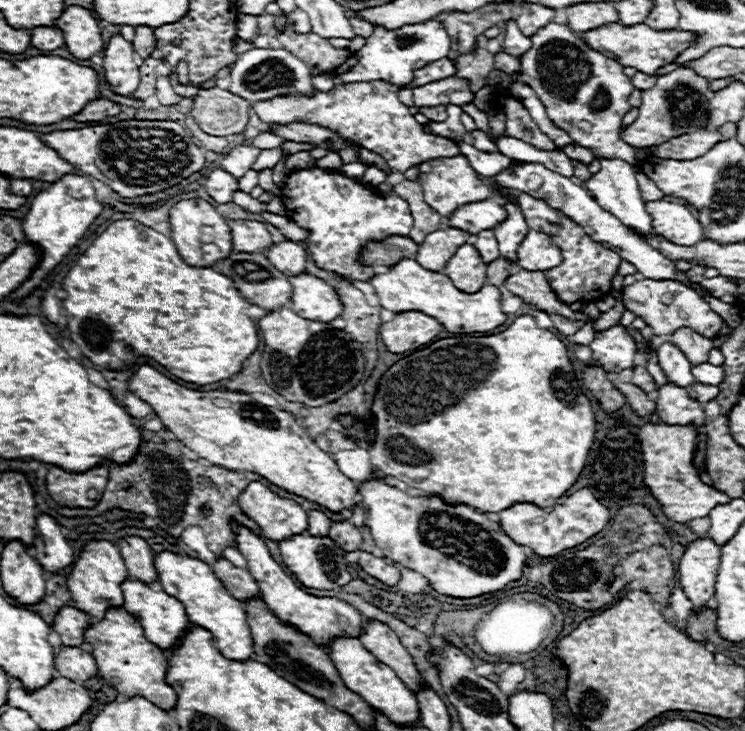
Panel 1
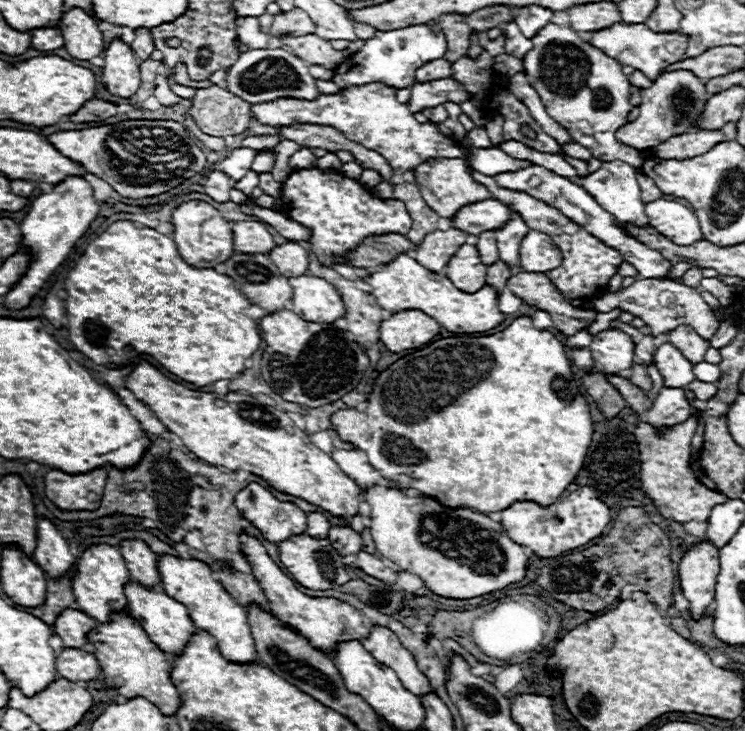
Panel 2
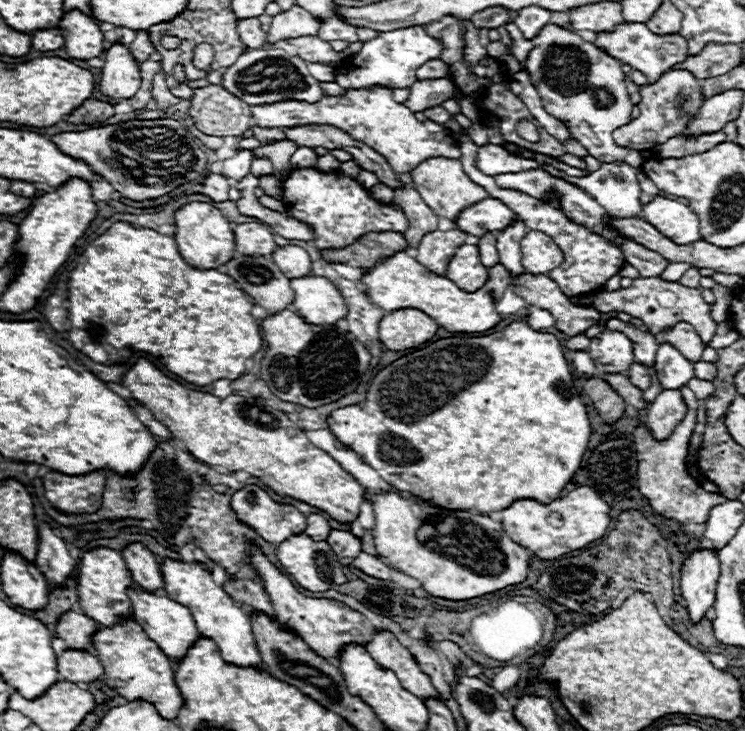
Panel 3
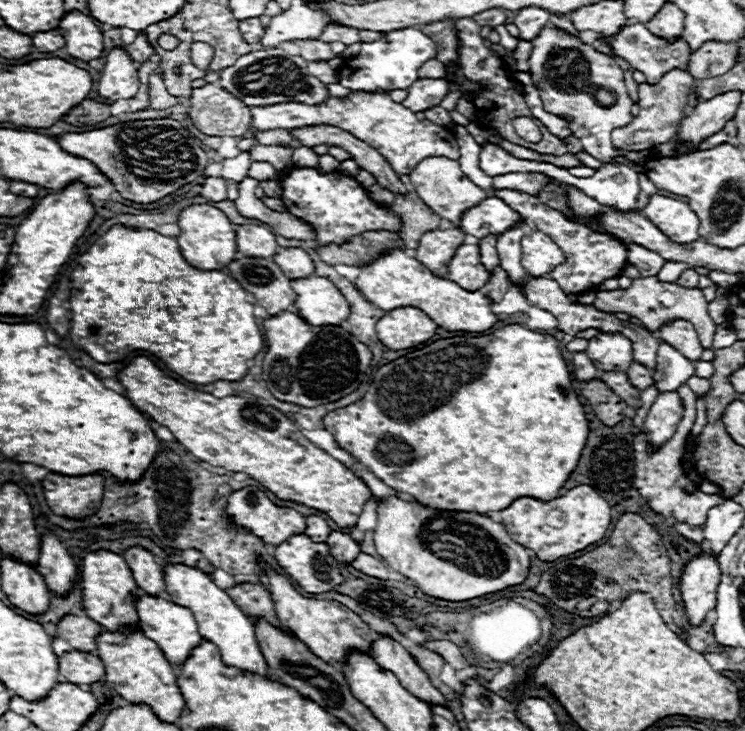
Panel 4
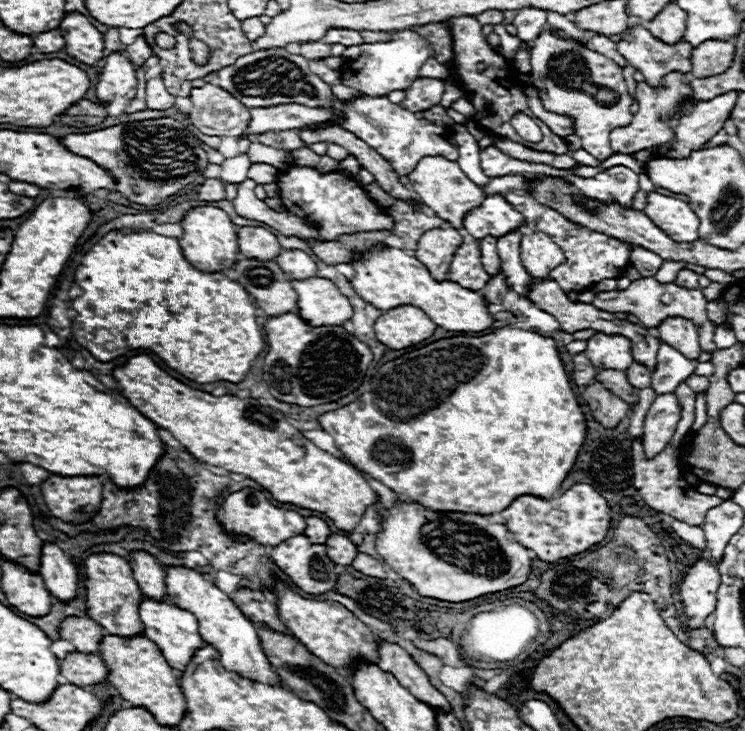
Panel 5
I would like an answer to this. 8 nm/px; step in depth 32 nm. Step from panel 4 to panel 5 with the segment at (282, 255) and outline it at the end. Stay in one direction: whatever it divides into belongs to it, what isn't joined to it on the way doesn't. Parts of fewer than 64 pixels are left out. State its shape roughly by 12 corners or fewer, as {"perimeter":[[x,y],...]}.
{"perimeter":[[282,250],[274,262],[302,280],[316,276],[314,260],[302,250]]}

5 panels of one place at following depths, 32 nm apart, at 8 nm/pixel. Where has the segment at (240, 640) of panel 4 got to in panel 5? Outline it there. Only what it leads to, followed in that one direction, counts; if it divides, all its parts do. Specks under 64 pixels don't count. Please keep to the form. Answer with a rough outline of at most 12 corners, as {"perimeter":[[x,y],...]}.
{"perimeter":[[166,568],[166,594],[198,620],[224,668],[282,684],[256,626],[200,572]]}

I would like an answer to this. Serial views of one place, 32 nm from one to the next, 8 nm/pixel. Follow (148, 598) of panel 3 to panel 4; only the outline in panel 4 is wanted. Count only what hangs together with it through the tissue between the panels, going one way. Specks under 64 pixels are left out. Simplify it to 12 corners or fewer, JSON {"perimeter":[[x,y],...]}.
{"perimeter":[[160,596],[134,598],[142,630],[180,666],[200,644],[188,608]]}

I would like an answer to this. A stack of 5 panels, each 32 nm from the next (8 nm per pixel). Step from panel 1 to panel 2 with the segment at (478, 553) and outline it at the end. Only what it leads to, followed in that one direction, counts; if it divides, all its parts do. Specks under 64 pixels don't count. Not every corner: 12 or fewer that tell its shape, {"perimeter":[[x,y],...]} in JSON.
{"perimeter":[[362,488],[380,554],[438,596],[520,582],[500,522]]}

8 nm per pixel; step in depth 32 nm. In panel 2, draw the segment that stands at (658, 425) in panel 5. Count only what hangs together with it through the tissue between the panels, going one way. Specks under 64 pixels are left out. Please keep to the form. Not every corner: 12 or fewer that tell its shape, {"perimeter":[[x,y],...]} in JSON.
{"perimeter":[[662,388],[644,420],[652,426],[686,422],[700,408],[684,388]]}

